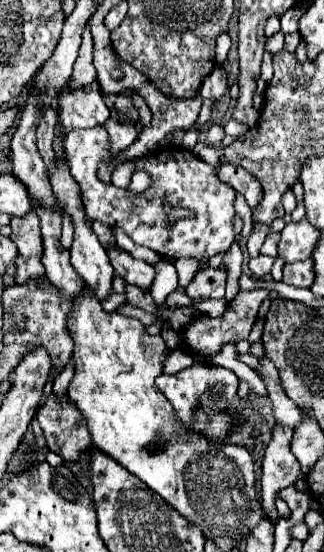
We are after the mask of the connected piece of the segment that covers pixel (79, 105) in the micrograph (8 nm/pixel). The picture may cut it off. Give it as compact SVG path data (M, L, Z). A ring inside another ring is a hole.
M64 84L56 92L58 96L58 110L60 110L60 126L62 126L62 140L68 132L76 128L94 128L108 120L110 110L102 102L100 90L96 84L70 88Z

